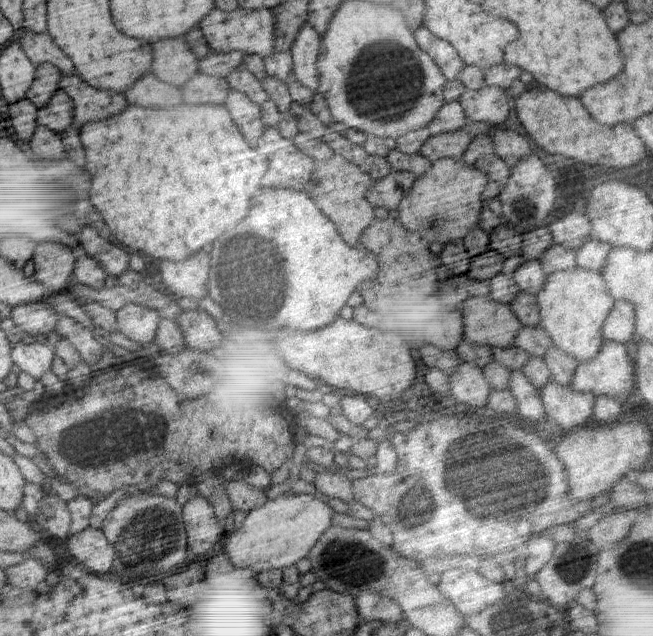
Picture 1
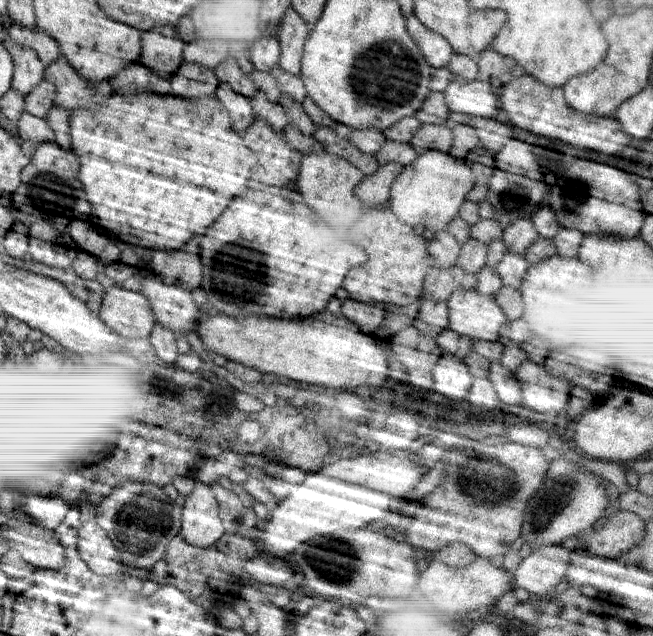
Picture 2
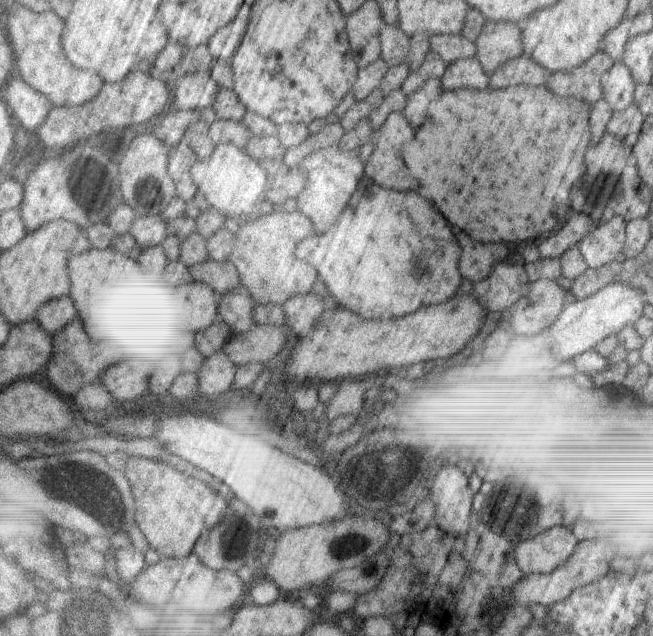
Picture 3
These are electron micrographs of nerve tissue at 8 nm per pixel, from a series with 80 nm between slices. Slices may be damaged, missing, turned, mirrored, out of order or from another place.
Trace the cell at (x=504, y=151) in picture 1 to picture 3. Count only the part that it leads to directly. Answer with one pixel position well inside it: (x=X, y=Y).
(x=171, y=129)

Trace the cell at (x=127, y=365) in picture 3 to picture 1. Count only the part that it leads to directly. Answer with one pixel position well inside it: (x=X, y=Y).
(x=566, y=407)

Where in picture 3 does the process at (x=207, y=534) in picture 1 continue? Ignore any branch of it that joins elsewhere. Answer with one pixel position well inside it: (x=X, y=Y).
(x=452, y=498)

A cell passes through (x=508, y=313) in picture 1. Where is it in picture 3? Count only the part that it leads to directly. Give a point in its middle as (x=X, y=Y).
(x=191, y=307)

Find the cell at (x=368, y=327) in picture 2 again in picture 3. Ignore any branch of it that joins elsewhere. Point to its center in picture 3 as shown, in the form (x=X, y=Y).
(x=300, y=312)

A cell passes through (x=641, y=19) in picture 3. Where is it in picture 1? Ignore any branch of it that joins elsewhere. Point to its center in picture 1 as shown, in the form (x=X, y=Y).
(x=41, y=48)

